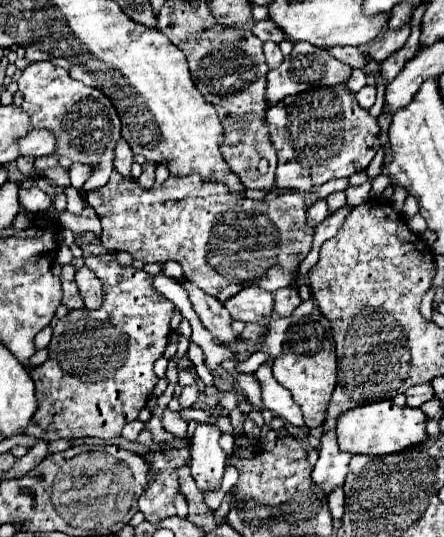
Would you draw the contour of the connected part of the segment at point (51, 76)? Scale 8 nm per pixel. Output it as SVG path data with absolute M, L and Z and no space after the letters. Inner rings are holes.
M50 62L30 64L18 78L20 92L24 94L22 108L30 114L34 128L52 130L58 138L56 158L68 156L72 162L92 164L92 178L84 184L86 190L100 188L108 182L114 160L114 146L120 140L120 118L112 102L96 88L68 76L66 70L54 68Z

